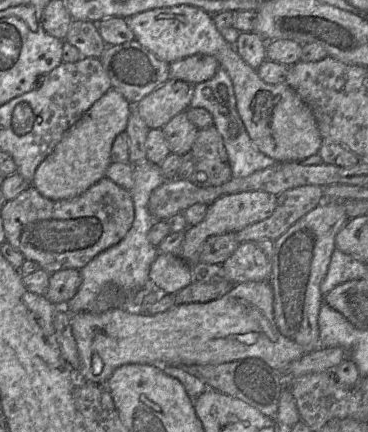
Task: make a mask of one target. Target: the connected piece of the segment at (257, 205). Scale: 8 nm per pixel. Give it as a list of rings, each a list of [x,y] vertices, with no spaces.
[[[245,191],[219,197],[208,205],[204,219],[184,231],[184,239],[176,255],[190,265],[199,263],[205,241],[214,235],[236,233],[243,228],[270,217],[276,207],[277,196],[265,191]]]

